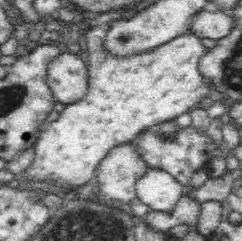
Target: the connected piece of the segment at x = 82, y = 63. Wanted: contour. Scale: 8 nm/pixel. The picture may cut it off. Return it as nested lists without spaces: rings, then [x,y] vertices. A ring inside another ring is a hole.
[[[64,53],[48,68],[47,84],[55,103],[72,105],[88,95],[88,63],[83,54]]]

